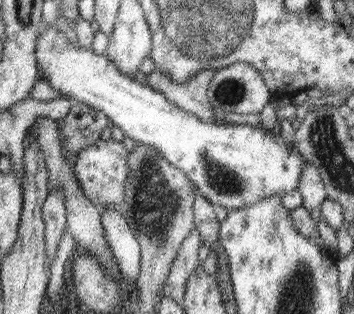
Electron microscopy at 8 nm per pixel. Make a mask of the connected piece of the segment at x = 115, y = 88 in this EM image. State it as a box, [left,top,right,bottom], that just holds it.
[35,25,305,223]

